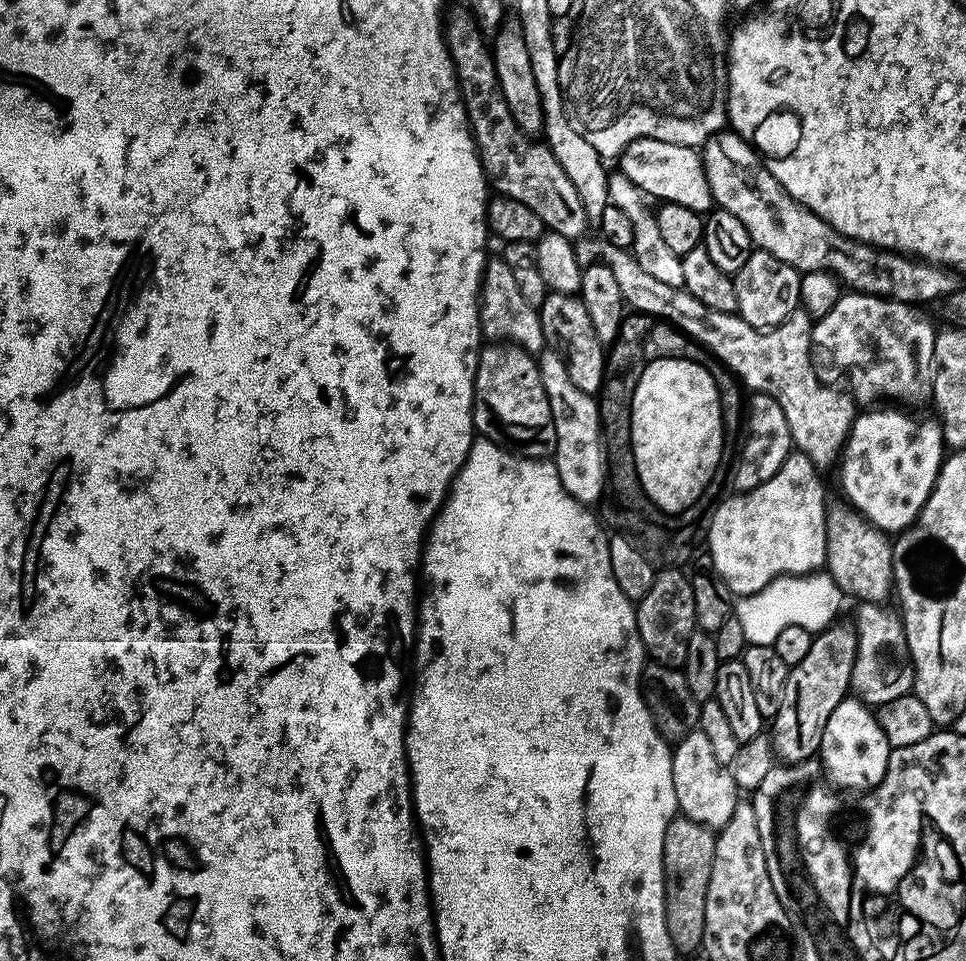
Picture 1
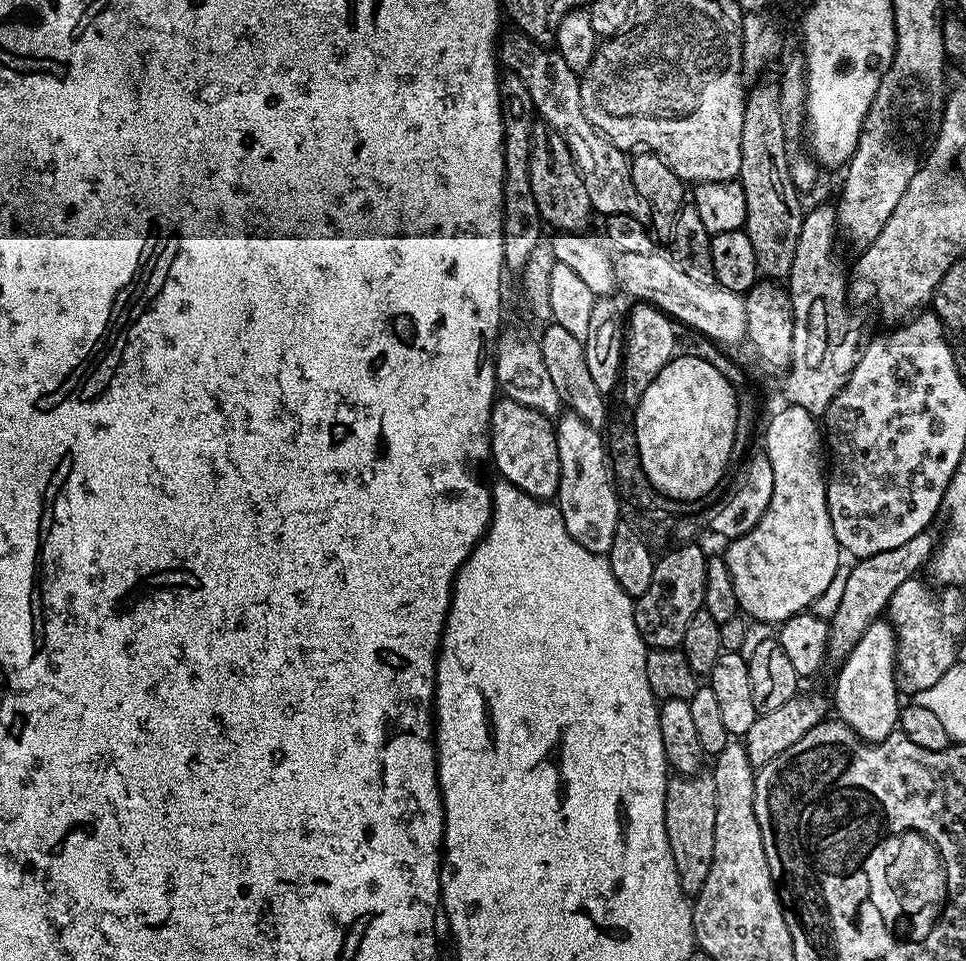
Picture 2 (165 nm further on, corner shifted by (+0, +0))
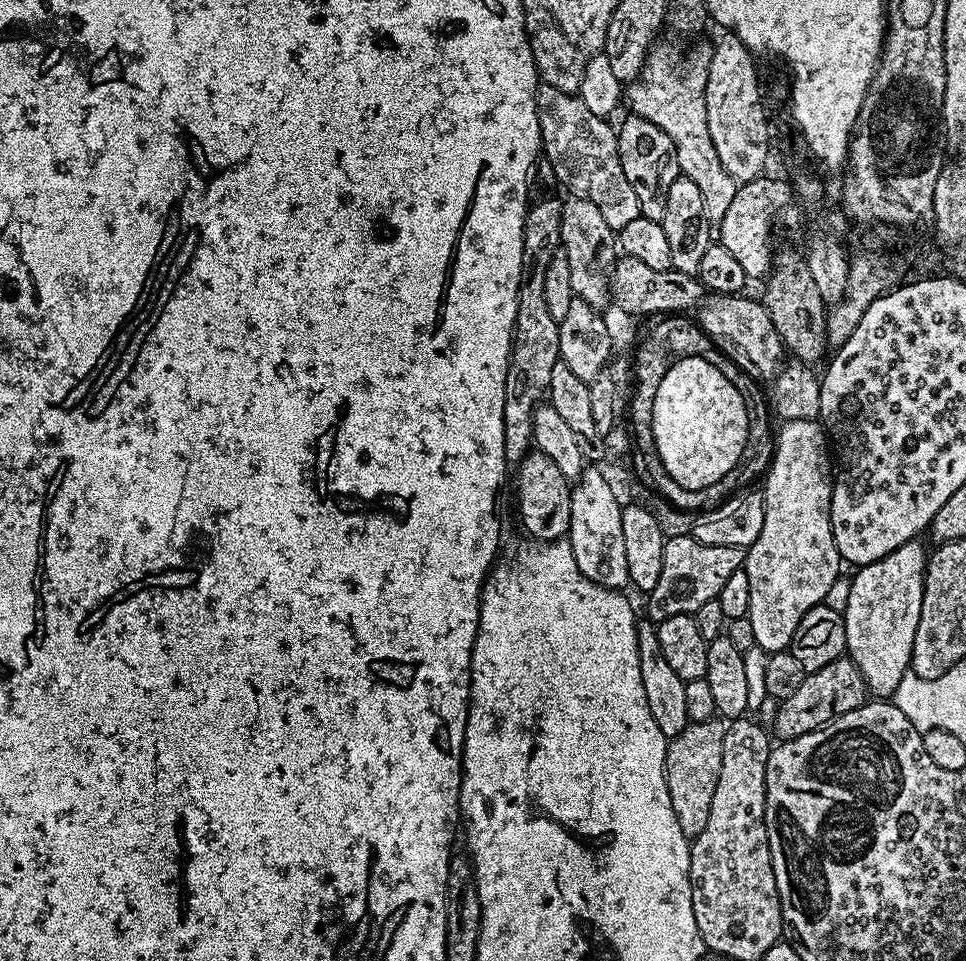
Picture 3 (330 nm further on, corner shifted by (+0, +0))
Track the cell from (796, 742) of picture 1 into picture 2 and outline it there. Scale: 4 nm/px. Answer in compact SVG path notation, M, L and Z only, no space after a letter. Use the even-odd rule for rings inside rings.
M925 530L914 534L910 542L902 542L902 546L894 546L894 550L882 550L882 554L865 556L857 559L849 567L846 578L846 590L842 590L842 599L838 602L838 610L828 620L828 660L842 662L858 646L858 638L866 634L872 621L885 615L890 598L894 598L894 590L902 586L902 582L913 579L916 572L927 565L932 551L938 543L937 533Z

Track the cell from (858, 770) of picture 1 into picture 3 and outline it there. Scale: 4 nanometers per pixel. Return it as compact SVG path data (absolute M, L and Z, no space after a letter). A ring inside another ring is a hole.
M919 539L906 542L902 546L898 546L898 550L894 550L890 554L886 554L886 558L878 558L878 562L870 562L855 569L856 576L851 577L852 585L850 586L850 602L846 602L846 610L844 611L844 621L846 622L846 655L856 663L858 670L862 674L862 678L866 682L869 693L876 698L892 698L896 695L898 682L902 682L902 678L909 675L912 667L912 651L914 650L914 633L918 631L918 618L922 614L922 590L924 589L924 574L928 570L929 549L924 549L920 545Z

